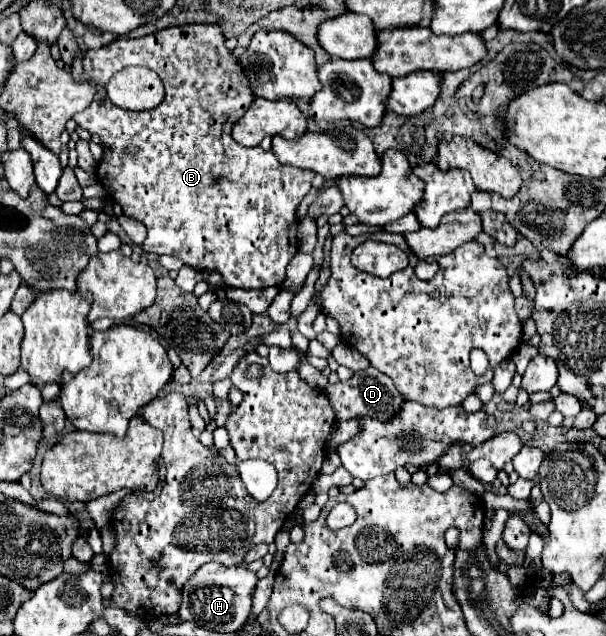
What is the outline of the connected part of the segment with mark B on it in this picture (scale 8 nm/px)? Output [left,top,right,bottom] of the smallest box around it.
[73,24,313,290]

